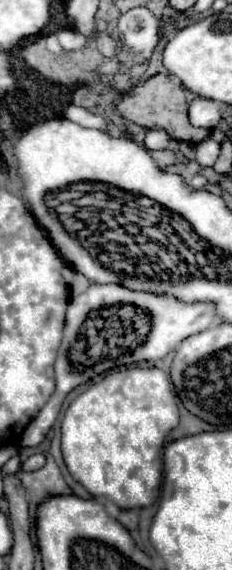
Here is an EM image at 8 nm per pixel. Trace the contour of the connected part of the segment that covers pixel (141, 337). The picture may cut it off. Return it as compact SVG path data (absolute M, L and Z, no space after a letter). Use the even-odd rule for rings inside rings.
M89 285L87 291L73 297L67 305L67 321L63 329L63 341L59 347L59 355L55 361L55 379L57 389L47 401L47 405L39 411L39 415L27 425L23 431L21 445L35 447L43 443L45 435L53 427L63 399L79 385L111 371L117 367L141 363L141 361L159 361L171 351L179 347L179 343L203 329L215 325L215 307L207 303L181 303L173 297L157 297L151 293L131 291L121 285ZM121 305L133 305L139 313L125 315ZM145 321L145 331L143 331Z

